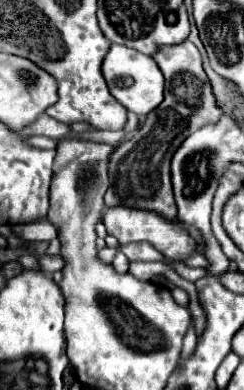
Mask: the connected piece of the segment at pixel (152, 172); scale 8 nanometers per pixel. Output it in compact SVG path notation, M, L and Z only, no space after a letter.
M185 40L181 46L167 46L153 58L165 76L165 98L157 110L149 112L143 126L115 148L109 160L111 186L105 194L105 206L143 208L161 214L165 220L177 220L177 206L171 190L169 162L179 144L205 124L221 118L221 110L213 102L209 80L203 72L201 54L197 46Z

